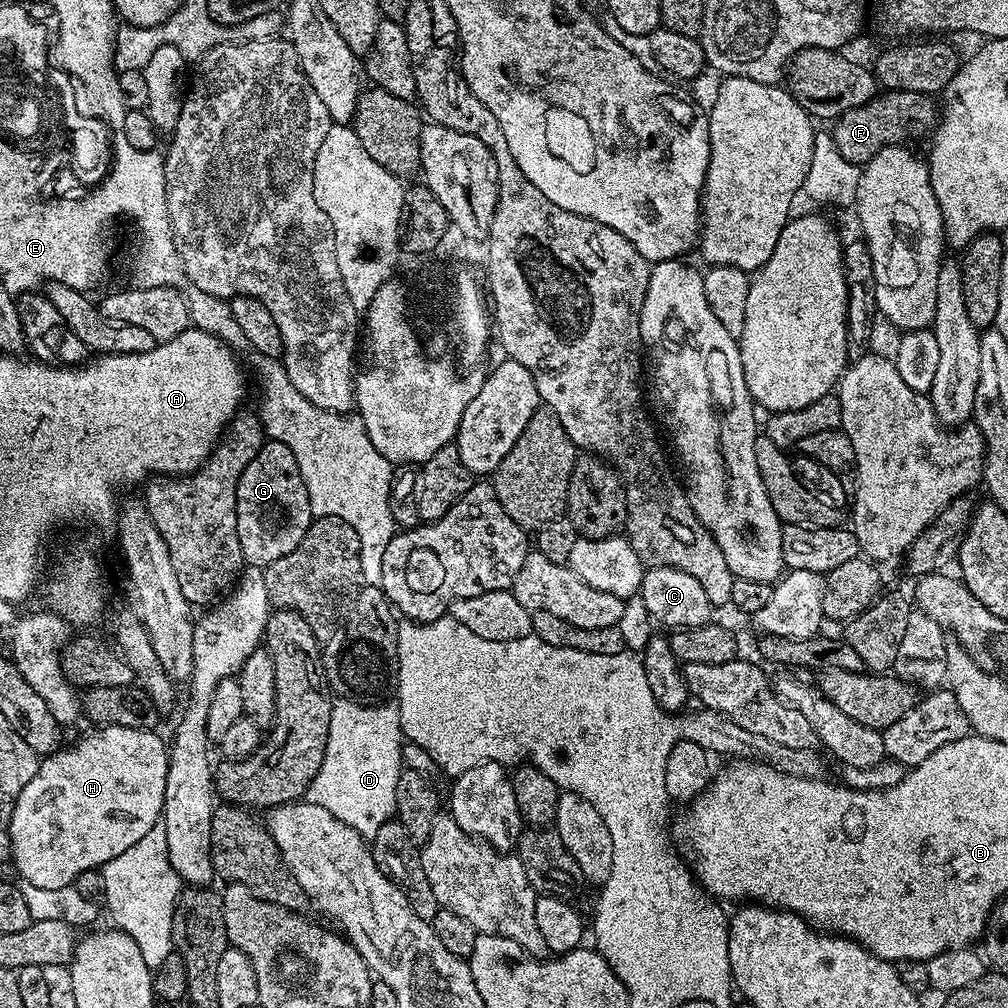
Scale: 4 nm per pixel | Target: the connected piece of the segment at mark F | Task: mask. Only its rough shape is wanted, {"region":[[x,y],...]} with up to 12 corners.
{"region":[[884,90],[830,128],[846,162],[925,139],[938,104]]}

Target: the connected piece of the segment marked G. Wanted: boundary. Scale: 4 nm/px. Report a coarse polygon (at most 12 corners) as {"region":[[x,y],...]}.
{"region":[[268,440],[236,487],[245,565],[269,568],[314,517],[298,462]]}

